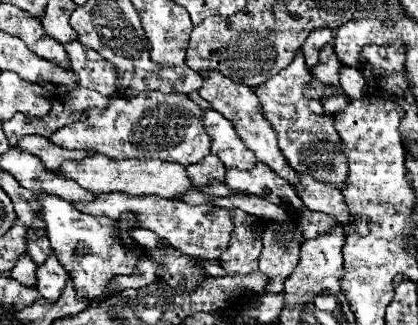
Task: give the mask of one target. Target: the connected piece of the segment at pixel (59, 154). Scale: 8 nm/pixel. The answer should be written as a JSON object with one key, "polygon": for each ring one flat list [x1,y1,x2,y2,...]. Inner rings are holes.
{"polygon":[[26,136,26,138,22,138,22,140,18,142,18,146,20,146,22,150,30,152,30,154,36,154,36,156,42,160,42,164,44,164,48,170,52,170,52,172,58,172,60,166,62,166,62,162,68,162,68,160,72,160,72,162,82,162,84,158,94,156,92,150,64,150,64,148,52,144,52,142,50,142,48,138,44,138,44,136]]}

